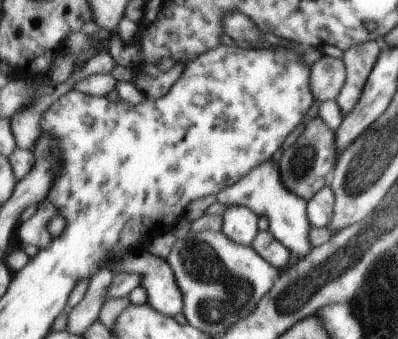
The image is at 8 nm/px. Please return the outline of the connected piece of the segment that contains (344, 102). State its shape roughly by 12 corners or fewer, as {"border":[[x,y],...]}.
{"border":[[381,46],[343,51],[346,79],[336,98],[343,118],[361,99]]}

